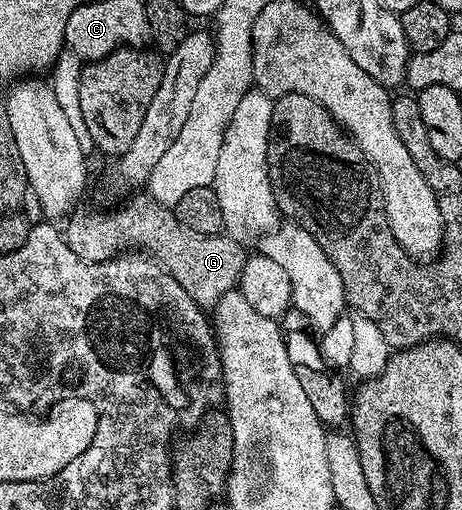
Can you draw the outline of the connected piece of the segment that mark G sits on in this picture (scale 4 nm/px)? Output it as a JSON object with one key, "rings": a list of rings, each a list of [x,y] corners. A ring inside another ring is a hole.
{"rings":[[[148,192],[135,193],[126,201],[126,205],[110,214],[75,211],[69,215],[64,237],[79,259],[100,263],[129,250],[145,252],[204,310],[213,309],[223,295],[237,287],[248,257],[239,239],[224,232],[216,235],[194,233],[179,222],[171,207],[160,204]]]}

